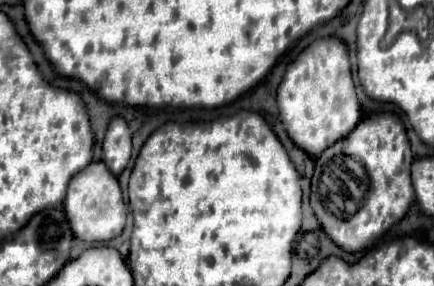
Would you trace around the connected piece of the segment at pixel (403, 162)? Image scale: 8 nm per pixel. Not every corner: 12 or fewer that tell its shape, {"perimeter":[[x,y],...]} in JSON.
{"perimeter":[[366,116],[316,158],[310,204],[362,252],[414,200],[402,120]]}

